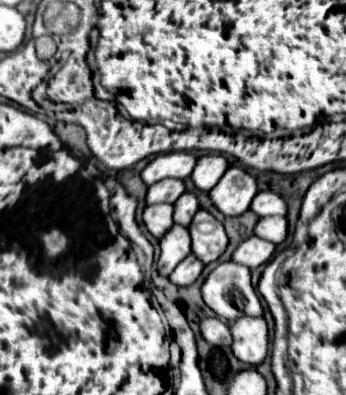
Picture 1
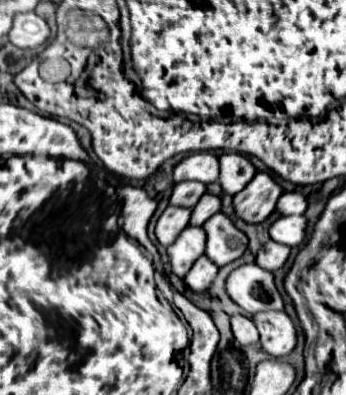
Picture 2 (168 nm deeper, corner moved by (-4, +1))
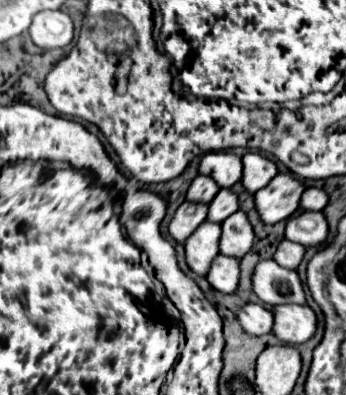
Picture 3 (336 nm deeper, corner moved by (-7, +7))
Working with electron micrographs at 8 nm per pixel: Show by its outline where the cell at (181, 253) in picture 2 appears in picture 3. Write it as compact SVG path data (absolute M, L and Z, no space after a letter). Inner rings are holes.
M206 220L186 240L186 262L196 274L200 274L200 276L208 274L208 268L210 268L212 260L220 254L220 248L218 248L220 234L222 234L220 224L214 224L214 222Z

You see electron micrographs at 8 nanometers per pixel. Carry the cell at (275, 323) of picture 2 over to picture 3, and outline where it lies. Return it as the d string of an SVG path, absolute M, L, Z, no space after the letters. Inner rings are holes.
M284 304L274 308L274 334L280 342L296 346L310 340L316 332L318 320L310 306Z

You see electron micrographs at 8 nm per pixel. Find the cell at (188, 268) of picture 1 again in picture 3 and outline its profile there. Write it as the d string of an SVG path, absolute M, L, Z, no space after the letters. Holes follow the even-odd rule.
M218 254L206 278L214 286L214 290L224 294L234 294L240 282L240 258Z

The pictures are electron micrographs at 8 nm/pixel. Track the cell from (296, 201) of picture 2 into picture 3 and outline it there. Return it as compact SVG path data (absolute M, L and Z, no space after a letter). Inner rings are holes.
M306 188L300 200L302 210L322 210L324 204L328 204L328 194L320 188Z

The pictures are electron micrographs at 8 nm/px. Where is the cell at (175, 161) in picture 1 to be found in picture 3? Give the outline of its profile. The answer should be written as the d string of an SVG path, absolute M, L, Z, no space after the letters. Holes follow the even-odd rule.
M208 152L202 158L200 174L212 176L220 188L232 188L242 180L240 156L232 152Z

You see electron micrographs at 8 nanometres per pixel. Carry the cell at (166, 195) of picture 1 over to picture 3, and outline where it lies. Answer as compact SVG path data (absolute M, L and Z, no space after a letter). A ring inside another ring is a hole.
M196 176L194 182L188 188L188 200L192 202L202 202L202 204L210 204L214 200L214 196L220 192L220 186L210 178L210 176Z

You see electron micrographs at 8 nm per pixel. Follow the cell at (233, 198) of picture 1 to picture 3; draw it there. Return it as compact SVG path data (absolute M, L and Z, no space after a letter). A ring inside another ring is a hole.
M278 174L266 188L254 194L256 210L264 224L276 224L290 218L300 208L304 184L288 174Z

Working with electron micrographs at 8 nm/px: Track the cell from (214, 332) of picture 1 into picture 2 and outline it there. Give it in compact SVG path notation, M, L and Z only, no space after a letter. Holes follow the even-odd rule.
M233 316L231 318L231 332L233 332L233 338L237 342L241 342L241 346L253 346L259 340L257 328L249 316Z

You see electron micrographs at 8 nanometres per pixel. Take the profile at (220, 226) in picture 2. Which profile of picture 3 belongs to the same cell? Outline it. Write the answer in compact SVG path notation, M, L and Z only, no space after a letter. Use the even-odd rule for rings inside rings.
M238 210L228 220L222 222L222 240L220 240L222 254L242 258L252 248L252 242L254 242L254 230L244 212Z

